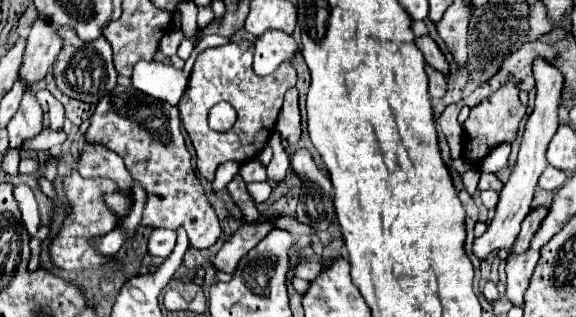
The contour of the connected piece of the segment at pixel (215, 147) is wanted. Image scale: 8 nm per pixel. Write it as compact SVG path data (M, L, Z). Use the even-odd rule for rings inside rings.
M234 40L226 46L204 50L196 58L196 64L188 80L188 88L178 102L182 124L188 130L188 136L196 150L196 168L210 182L214 180L216 168L220 164L244 164L248 160L254 160L262 152L262 148L268 144L274 132L276 118L282 110L282 98L286 90L296 84L296 70L290 62L282 64L270 76L258 76L252 70L252 60L254 44L248 40ZM220 100L230 102L238 112L238 120L228 132L214 132L212 128L208 128L208 110Z

